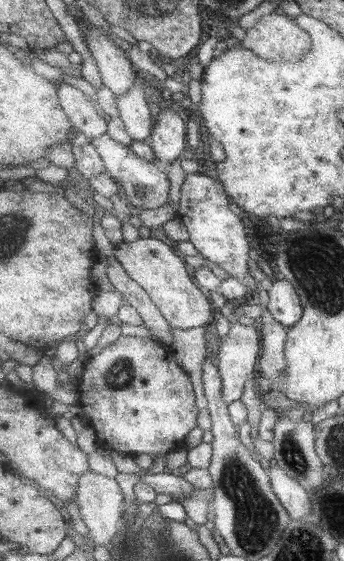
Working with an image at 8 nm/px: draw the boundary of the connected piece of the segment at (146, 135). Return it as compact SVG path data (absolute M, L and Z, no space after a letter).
M138 72L138 78L133 82L133 88L119 96L118 105L121 110L119 116L124 123L126 132L130 138L150 142L150 137L154 131L153 114L149 108L149 102L143 92L144 85L143 74Z

